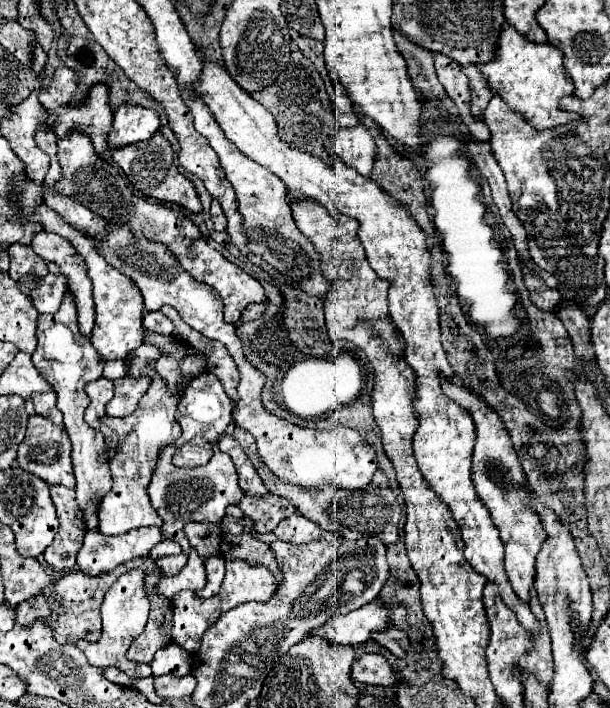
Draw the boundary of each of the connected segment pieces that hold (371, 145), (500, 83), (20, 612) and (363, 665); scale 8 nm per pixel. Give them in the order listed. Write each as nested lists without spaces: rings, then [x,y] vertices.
[[[363,125],[353,129],[339,129],[333,139],[334,153],[349,167],[369,177],[375,165],[375,141]]]
[[[507,23],[505,31],[501,31],[501,47],[497,49],[497,63],[487,63],[479,69],[487,77],[489,87],[499,93],[515,113],[523,115],[527,123],[531,123],[535,129],[551,129],[569,121],[583,119],[581,115],[563,111],[559,107],[559,99],[563,99],[563,95],[571,95],[573,89],[571,79],[563,69],[563,53],[557,47],[547,43],[531,43]]]
[[[37,595],[35,599],[25,601],[23,605],[17,605],[17,623],[21,625],[31,625],[37,617],[49,617],[51,609],[49,609],[49,601],[45,595]]]
[[[367,653],[361,659],[357,659],[351,669],[351,679],[367,685],[385,685],[385,687],[399,683],[399,677],[393,671],[387,657],[379,653]]]

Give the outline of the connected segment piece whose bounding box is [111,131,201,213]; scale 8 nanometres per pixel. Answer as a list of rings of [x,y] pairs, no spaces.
[[[161,131],[153,133],[153,137],[149,141],[141,141],[141,143],[131,143],[127,147],[117,147],[111,151],[111,157],[115,159],[115,163],[125,171],[127,179],[139,189],[143,191],[147,197],[155,197],[161,201],[173,201],[179,203],[187,209],[191,209],[193,213],[201,211],[201,199],[197,195],[197,189],[193,185],[193,181],[189,181],[183,173],[179,173],[179,169],[173,165],[173,147],[171,143],[163,137]]]

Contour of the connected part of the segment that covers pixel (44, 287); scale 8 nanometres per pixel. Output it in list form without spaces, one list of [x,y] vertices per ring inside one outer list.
[[[23,275],[21,285],[29,289],[29,297],[39,313],[55,313],[61,305],[63,293],[67,289],[67,279],[65,275]]]

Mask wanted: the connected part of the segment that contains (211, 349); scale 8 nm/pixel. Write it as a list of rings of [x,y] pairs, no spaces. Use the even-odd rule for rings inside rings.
[[[163,305],[161,307],[161,313],[167,315],[173,323],[175,323],[175,331],[173,335],[179,337],[179,339],[185,339],[187,343],[191,343],[193,347],[201,349],[203,353],[207,353],[207,371],[213,373],[215,377],[219,377],[219,381],[223,383],[227,395],[235,401],[237,399],[237,365],[233,363],[229,351],[225,351],[225,345],[221,341],[215,341],[215,339],[209,339],[197,331],[193,331],[191,327],[187,327],[181,317],[177,315],[177,311],[169,305]]]

